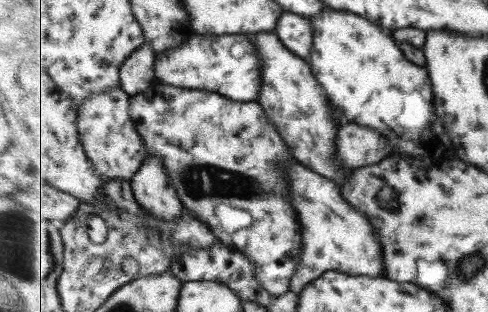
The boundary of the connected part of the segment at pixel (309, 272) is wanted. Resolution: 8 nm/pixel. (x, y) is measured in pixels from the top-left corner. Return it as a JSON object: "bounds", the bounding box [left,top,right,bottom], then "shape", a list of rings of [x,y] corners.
{"bounds":[282,159,387,293],"shape":[[[297,159],[286,162],[282,171],[292,188],[290,197],[294,199],[292,205],[299,215],[304,239],[299,270],[293,277],[290,290],[300,293],[330,271],[371,278],[384,277],[387,271],[379,232],[370,222],[369,215],[348,202],[342,194],[341,185],[304,166]]]}

